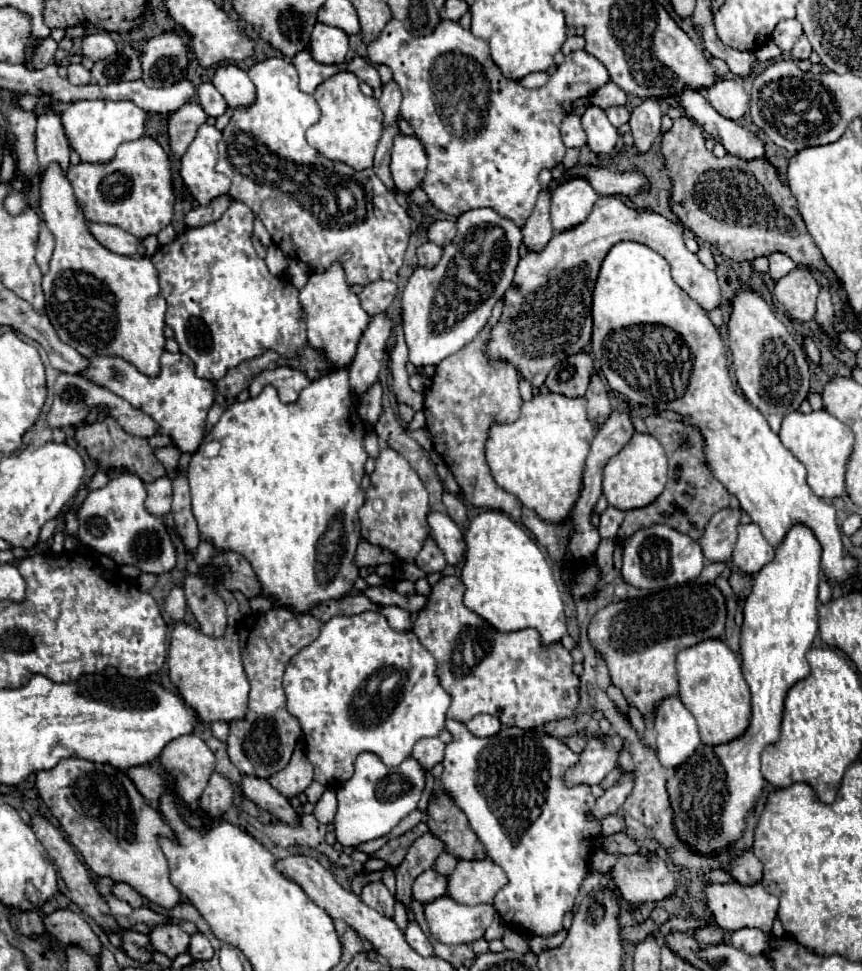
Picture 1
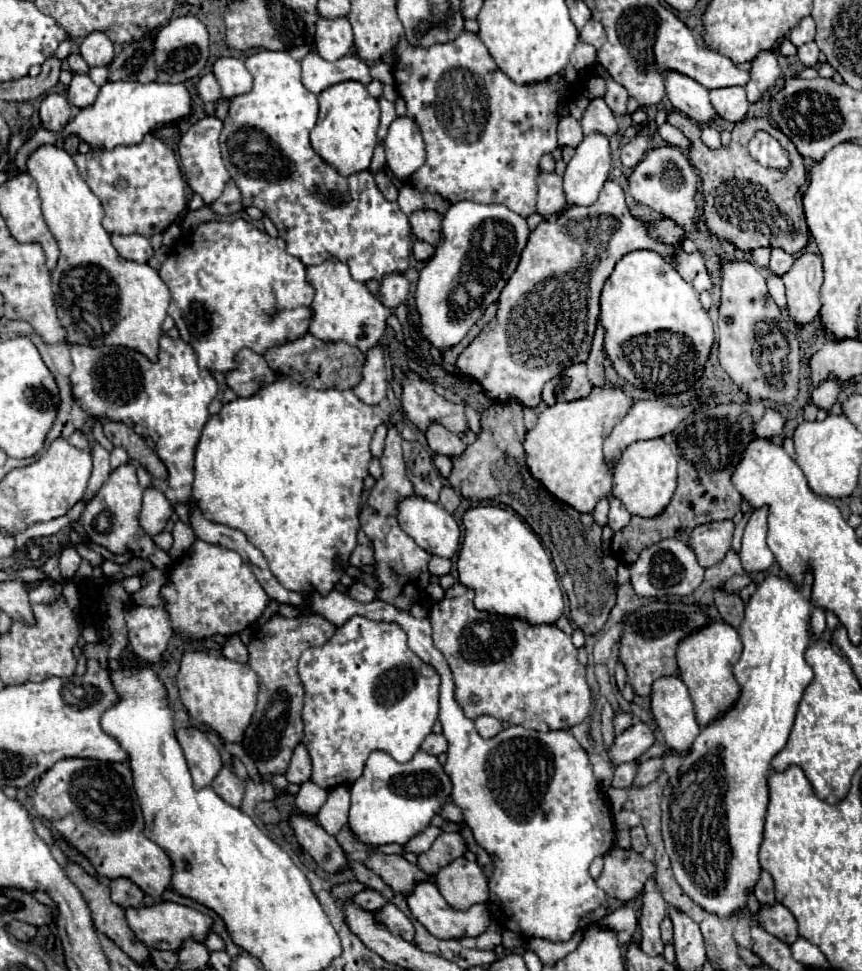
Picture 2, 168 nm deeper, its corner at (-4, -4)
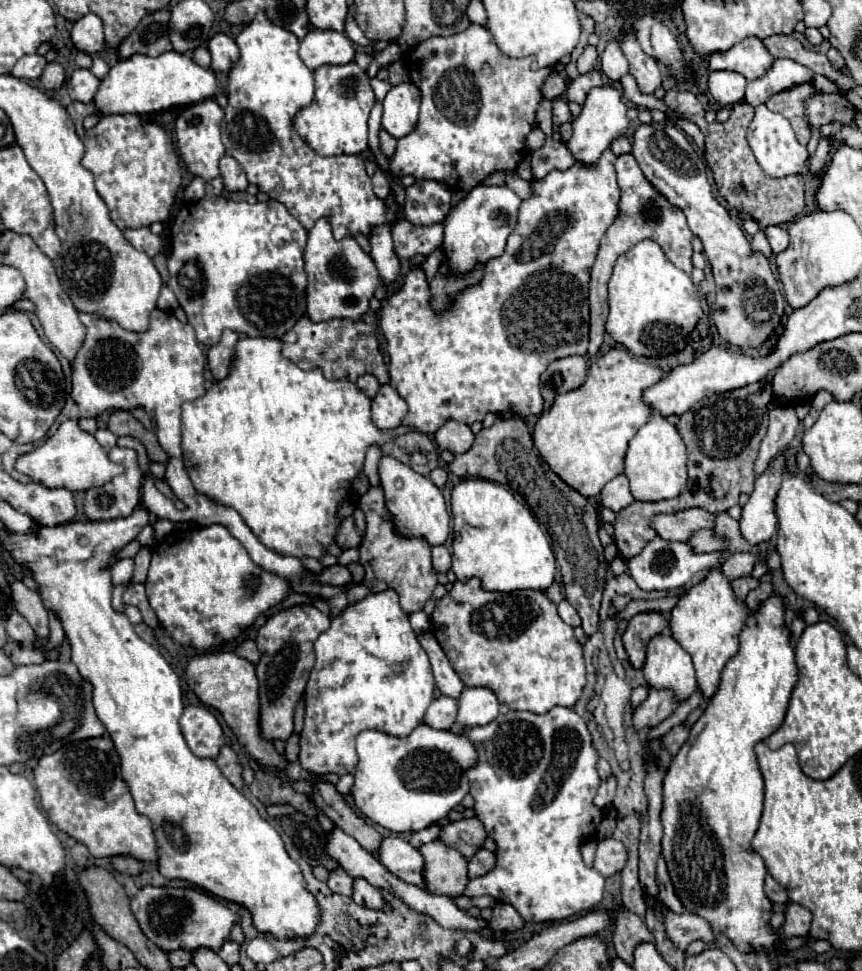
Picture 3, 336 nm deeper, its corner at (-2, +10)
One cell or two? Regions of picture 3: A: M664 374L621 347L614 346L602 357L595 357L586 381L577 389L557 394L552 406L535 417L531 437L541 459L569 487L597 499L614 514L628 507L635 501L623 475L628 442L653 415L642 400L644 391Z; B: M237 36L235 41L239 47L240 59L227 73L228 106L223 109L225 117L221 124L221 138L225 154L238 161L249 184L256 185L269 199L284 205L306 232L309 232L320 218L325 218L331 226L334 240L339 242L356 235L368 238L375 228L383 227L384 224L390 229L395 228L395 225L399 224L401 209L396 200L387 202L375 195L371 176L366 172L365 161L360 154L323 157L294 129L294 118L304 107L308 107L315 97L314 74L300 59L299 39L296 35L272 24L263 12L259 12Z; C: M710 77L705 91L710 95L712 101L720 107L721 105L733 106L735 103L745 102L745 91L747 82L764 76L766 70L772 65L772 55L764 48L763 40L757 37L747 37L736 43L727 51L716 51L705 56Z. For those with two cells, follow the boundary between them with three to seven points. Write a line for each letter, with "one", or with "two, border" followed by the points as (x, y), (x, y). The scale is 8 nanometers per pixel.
A: two, border (622, 474), (614, 476), (598, 493), (597, 499)
B: one
C: two, border (710, 72), (712, 70), (734, 70), (747, 81)

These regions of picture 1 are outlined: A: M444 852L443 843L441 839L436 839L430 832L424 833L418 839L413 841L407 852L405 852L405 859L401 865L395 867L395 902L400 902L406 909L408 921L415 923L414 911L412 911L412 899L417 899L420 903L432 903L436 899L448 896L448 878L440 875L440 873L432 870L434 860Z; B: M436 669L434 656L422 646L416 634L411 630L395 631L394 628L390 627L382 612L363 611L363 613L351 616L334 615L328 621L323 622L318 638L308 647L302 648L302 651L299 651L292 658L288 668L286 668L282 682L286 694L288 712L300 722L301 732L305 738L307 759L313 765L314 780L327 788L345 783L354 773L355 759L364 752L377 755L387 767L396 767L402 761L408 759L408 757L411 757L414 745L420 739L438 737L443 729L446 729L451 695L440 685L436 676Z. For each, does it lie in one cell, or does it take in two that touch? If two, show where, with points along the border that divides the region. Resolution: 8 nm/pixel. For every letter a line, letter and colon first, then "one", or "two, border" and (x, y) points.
A: two, border (431, 868), (424, 870), (413, 881), (411, 892), (414, 898)
B: one

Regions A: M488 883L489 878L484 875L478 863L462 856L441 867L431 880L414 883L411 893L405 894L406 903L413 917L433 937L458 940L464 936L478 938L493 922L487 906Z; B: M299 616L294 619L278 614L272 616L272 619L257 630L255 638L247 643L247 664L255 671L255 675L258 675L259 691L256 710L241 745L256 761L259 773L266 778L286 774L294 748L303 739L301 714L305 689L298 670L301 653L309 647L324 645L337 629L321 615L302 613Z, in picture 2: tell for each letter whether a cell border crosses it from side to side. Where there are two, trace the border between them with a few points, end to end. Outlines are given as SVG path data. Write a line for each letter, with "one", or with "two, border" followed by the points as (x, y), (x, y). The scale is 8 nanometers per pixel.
A: two, border (432, 879), (439, 890), (439, 894), (457, 910), (468, 908), (476, 902), (486, 904)
B: one

